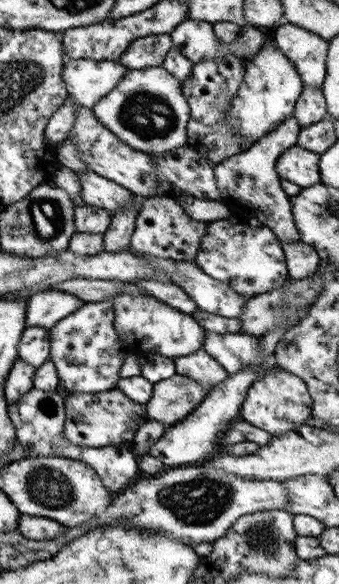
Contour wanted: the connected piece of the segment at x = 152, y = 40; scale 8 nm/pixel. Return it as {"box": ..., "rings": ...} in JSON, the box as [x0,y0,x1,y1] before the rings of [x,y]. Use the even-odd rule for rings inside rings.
{"box":[119,34,171,69],"rings":[[[169,34],[150,35],[130,40],[121,52],[119,62],[129,69],[156,67],[171,48]]]}

